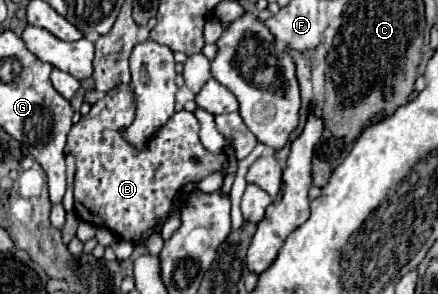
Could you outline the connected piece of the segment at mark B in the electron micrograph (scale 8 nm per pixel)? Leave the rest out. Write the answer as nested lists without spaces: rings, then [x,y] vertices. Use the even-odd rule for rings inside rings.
[[[112,88],[102,100],[92,104],[88,116],[80,118],[78,124],[72,126],[68,134],[68,144],[66,144],[66,154],[74,152],[76,156],[76,172],[74,176],[74,208],[76,214],[82,220],[88,220],[94,226],[102,226],[112,230],[116,236],[130,240],[134,244],[142,244],[144,238],[152,232],[158,230],[158,220],[160,216],[166,216],[174,194],[182,188],[186,182],[200,182],[214,170],[224,170],[226,168],[226,154],[210,154],[198,138],[200,124],[192,112],[176,112],[170,122],[156,134],[156,138],[150,142],[146,152],[138,152],[134,146],[130,146],[122,136],[120,128],[126,128],[134,122],[134,92],[128,88]],[[192,158],[198,158],[194,164]]]

